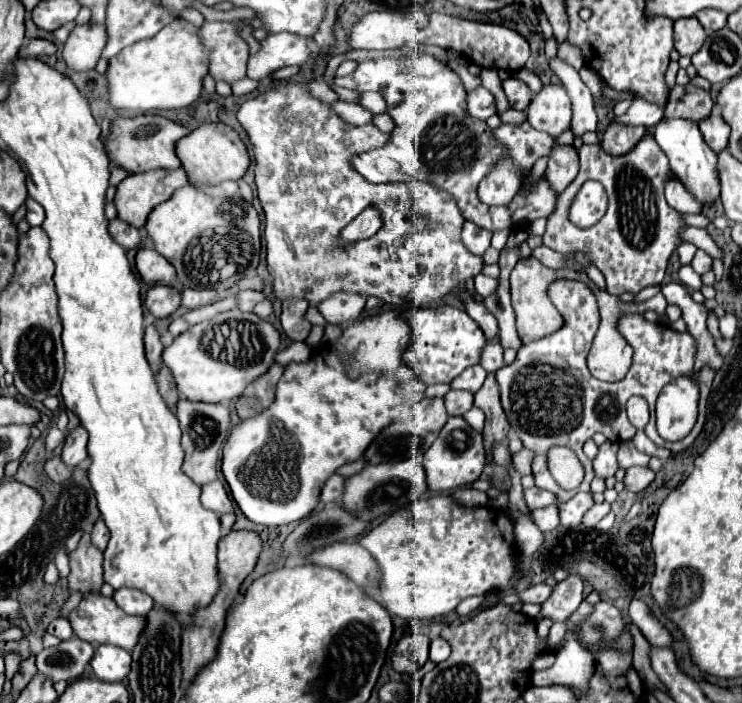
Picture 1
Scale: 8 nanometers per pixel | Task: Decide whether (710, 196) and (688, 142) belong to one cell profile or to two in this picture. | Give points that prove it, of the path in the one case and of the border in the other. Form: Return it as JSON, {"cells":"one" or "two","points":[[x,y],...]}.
{"cells":"one","points":[[704,166]]}

